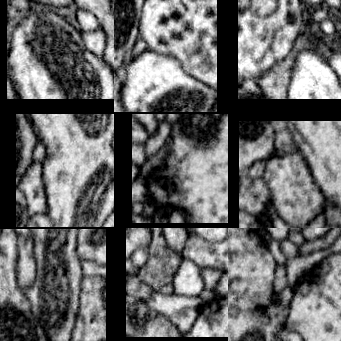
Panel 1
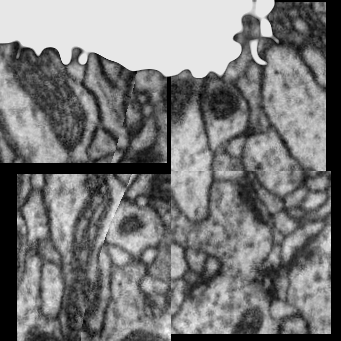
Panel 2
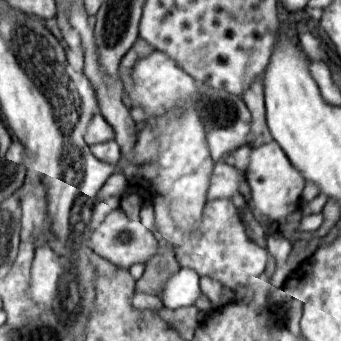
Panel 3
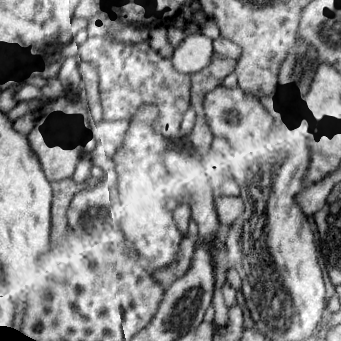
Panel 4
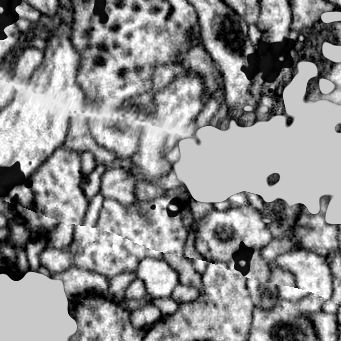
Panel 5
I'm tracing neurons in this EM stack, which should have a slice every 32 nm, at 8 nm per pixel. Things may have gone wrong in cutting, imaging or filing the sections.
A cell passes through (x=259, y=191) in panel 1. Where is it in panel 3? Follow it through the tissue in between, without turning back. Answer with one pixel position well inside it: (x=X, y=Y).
(x=225, y=183)

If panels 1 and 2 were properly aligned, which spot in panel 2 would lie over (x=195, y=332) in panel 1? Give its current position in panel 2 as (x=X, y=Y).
(x=182, y=315)

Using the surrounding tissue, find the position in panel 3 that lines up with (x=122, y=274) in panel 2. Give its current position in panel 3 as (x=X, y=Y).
(x=109, y=286)

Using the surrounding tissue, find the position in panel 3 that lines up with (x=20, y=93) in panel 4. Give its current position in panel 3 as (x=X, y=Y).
(x=322, y=220)

